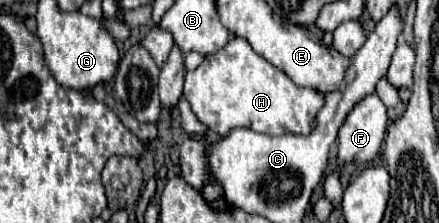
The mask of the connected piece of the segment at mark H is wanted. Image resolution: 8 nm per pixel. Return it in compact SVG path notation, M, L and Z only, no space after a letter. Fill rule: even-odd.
M235 36L215 54L205 56L199 68L185 74L183 96L189 100L195 116L215 134L227 136L233 128L251 128L261 134L309 134L315 114L323 106L323 94L315 88L301 88L263 56L247 40Z

